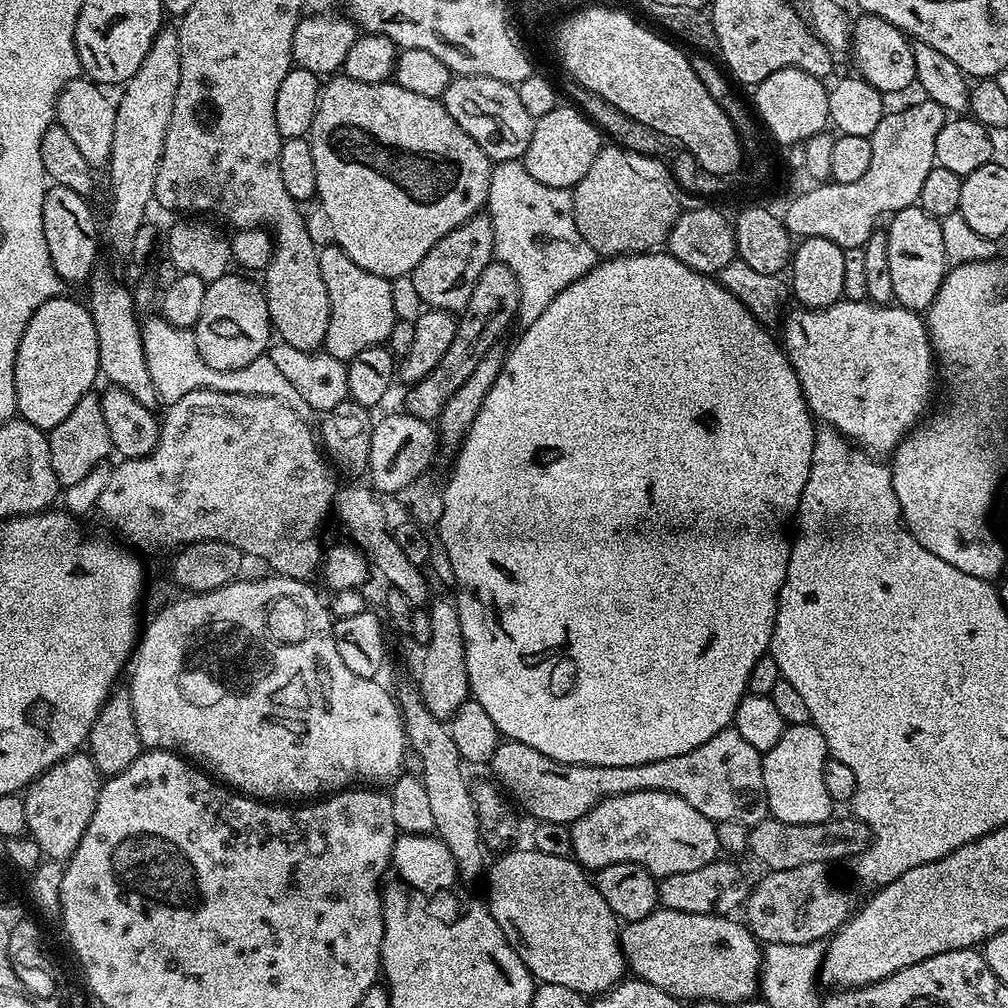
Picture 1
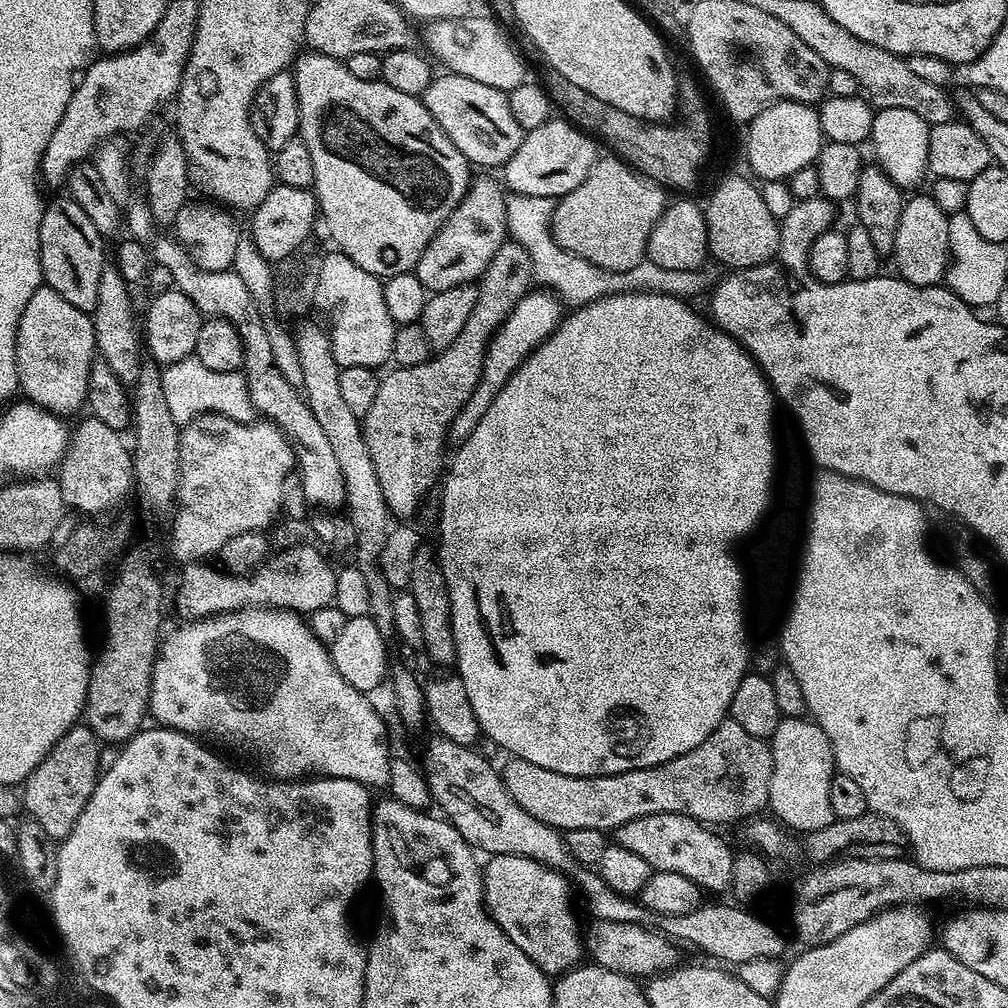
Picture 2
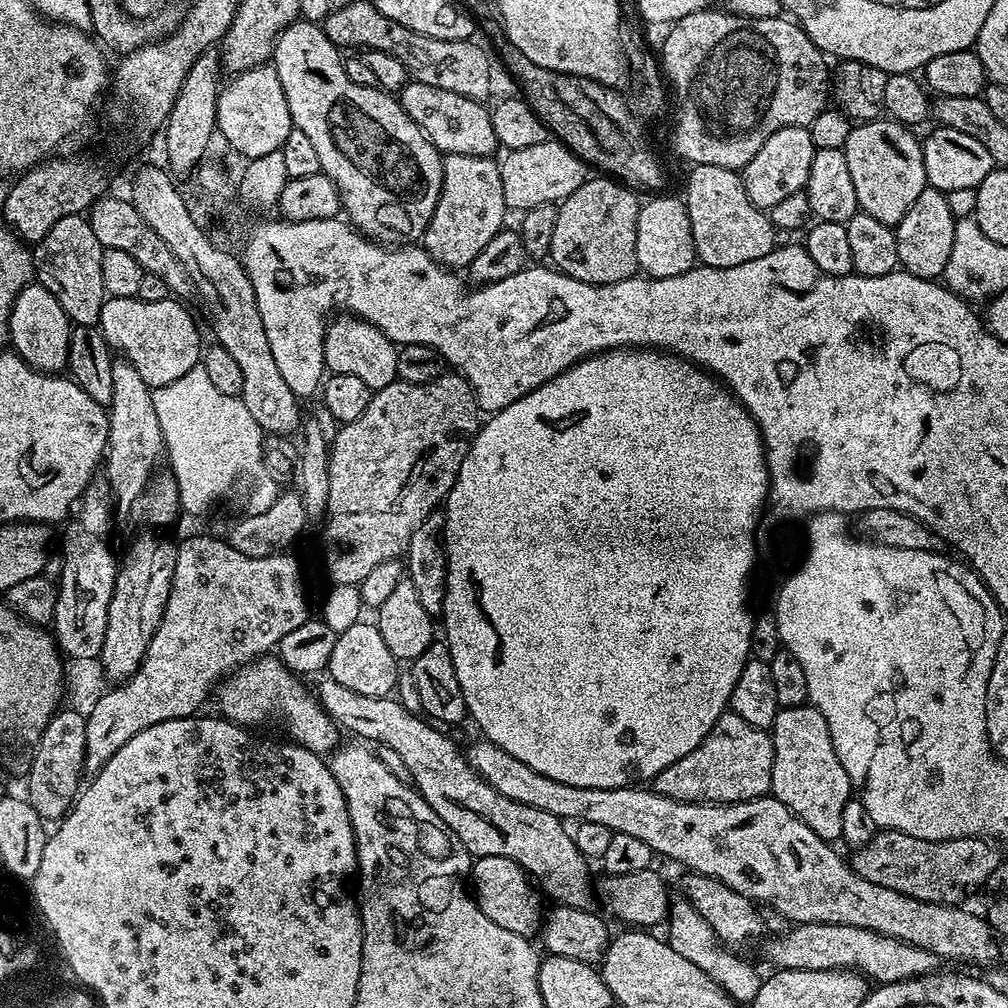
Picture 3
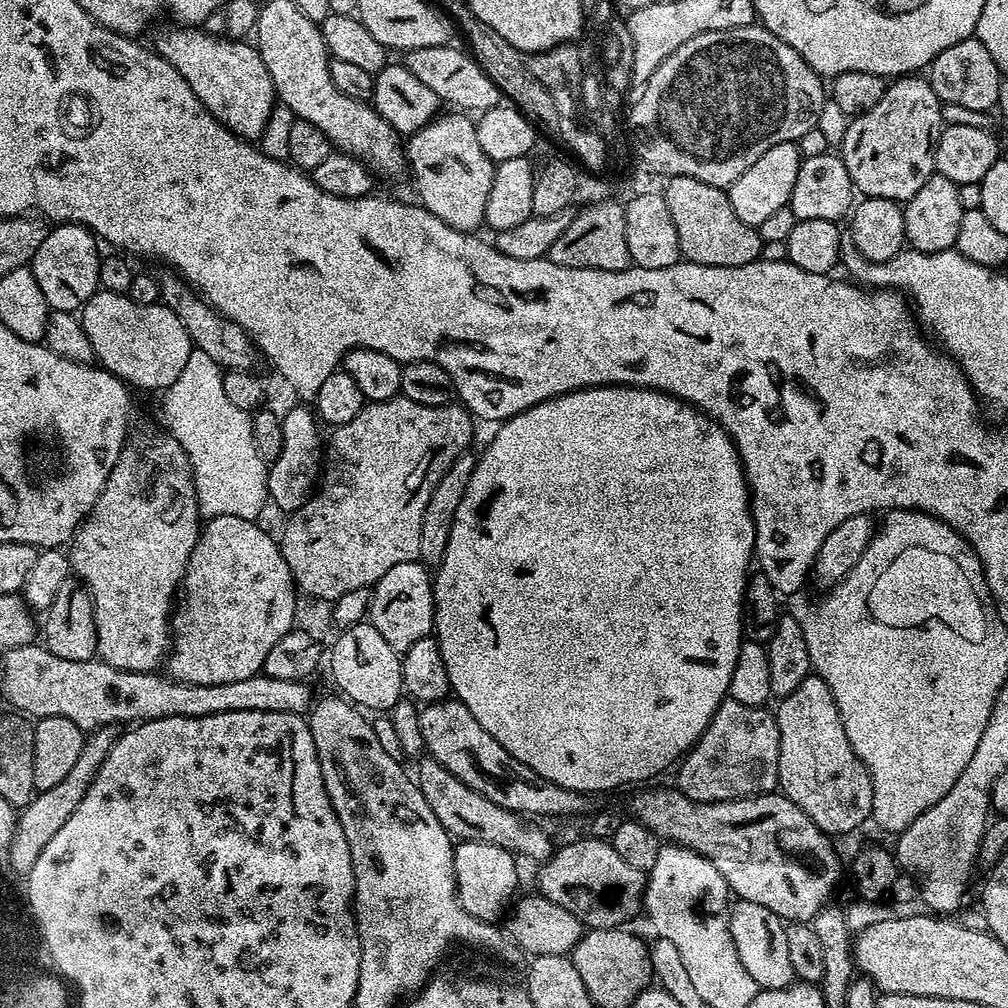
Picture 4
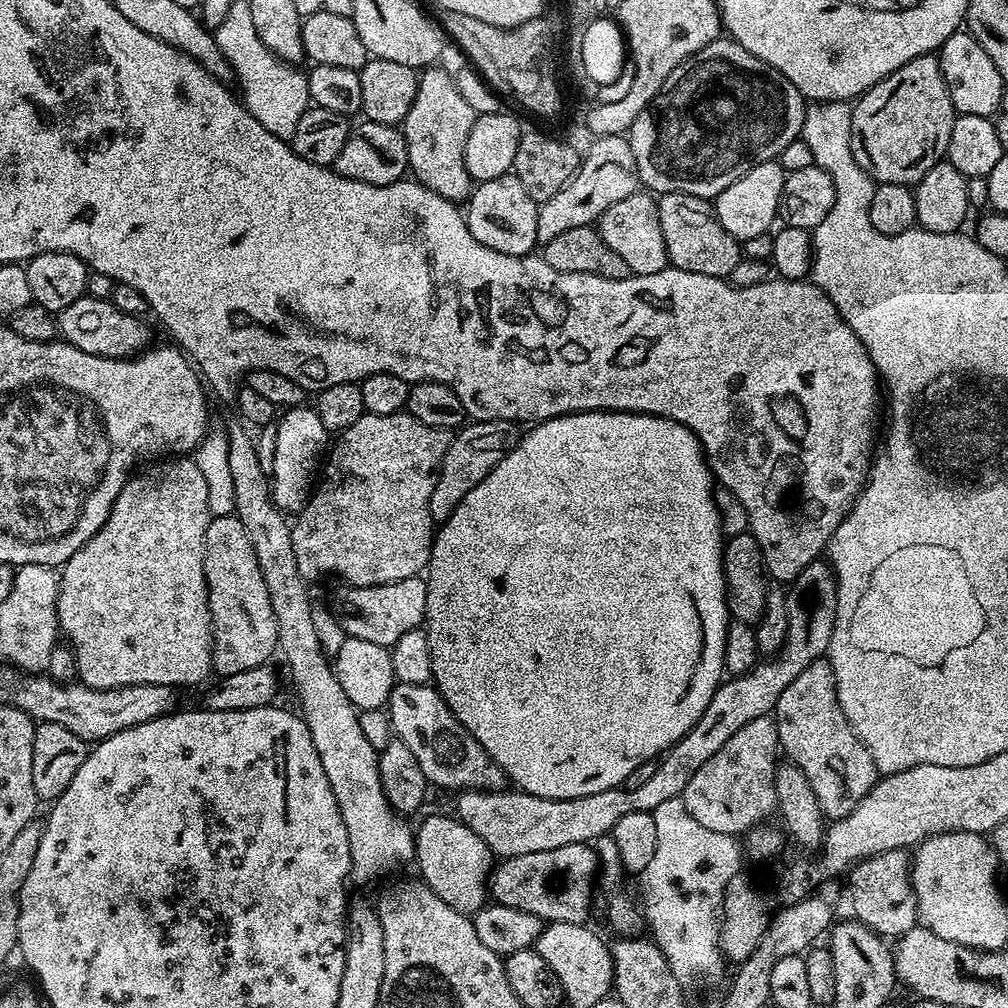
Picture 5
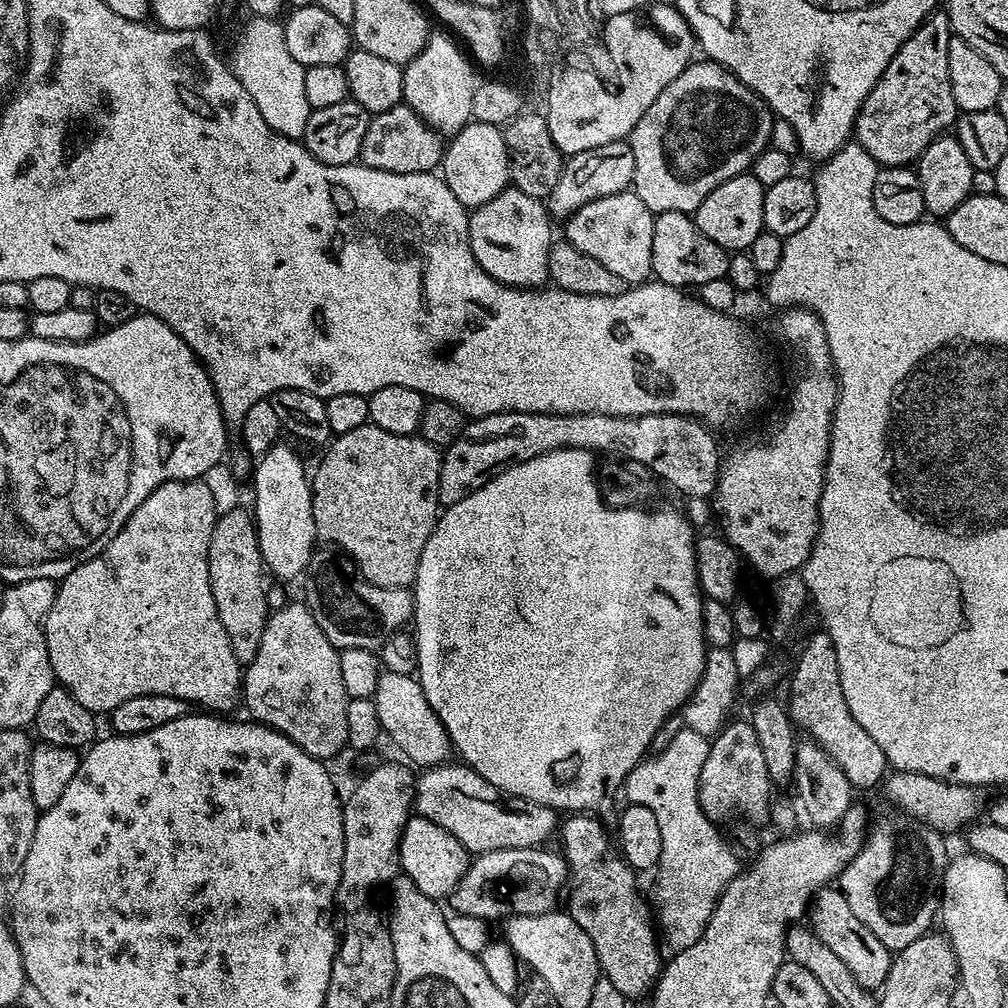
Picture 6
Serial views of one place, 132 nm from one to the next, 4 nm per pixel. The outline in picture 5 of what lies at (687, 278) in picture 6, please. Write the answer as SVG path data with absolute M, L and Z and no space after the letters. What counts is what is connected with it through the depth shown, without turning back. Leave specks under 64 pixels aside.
M665 192L657 199L656 205L658 206L658 222L662 222L662 238L666 238L666 254L671 267L678 270L690 270L694 274L710 274L725 278L730 276L731 271L742 259L742 244L726 230L722 230L722 222L718 222L716 209L709 201L694 194Z

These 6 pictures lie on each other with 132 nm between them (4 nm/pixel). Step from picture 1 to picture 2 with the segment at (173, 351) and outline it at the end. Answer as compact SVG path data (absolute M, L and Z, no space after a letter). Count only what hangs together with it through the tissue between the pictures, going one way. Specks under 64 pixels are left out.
M195 355L187 356L186 359L169 364L163 369L162 390L166 394L166 406L170 406L170 414L174 414L177 424L181 426L191 423L204 413L216 413L239 423L248 423L254 416L243 371L210 370L202 366L202 362Z

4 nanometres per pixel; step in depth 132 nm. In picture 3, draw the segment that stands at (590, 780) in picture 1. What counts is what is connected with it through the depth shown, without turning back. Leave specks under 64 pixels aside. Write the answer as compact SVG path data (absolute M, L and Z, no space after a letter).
M726 710L718 718L718 722L714 722L714 726L710 730L710 734L706 734L706 738L702 738L702 742L698 746L694 746L694 750L690 750L690 754L686 754L686 758L678 758L678 762L674 762L670 766L666 766L666 770L662 770L654 778L654 791L662 794L666 798L674 798L675 800L683 800L690 804L737 804L743 800L756 800L760 796L769 795L772 791L772 767L774 766L774 746L772 745L771 735L763 728L755 728L750 726L750 722L746 722L746 718L738 718L738 714L734 714L731 710Z

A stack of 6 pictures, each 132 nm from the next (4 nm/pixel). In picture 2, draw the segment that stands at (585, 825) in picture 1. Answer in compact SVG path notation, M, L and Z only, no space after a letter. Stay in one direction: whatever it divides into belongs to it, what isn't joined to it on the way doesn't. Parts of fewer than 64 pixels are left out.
M663 812L662 814L639 816L630 822L626 822L621 828L615 829L614 840L615 843L626 846L626 850L631 850L634 854L640 855L645 862L650 862L650 866L655 871L682 874L682 878L690 878L690 882L694 882L705 893L727 893L732 886L734 852L733 849L728 849L728 844L722 837L715 836L712 832L715 831L709 825L700 823L692 816Z

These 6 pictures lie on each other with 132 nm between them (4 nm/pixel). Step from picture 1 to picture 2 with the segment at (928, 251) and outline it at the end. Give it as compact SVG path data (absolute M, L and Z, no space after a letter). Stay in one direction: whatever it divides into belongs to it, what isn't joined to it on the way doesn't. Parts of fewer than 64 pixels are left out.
M931 195L916 196L905 203L902 222L898 222L898 238L894 242L891 259L896 260L899 279L919 288L939 285L945 279L949 264L947 224L949 216L932 200Z

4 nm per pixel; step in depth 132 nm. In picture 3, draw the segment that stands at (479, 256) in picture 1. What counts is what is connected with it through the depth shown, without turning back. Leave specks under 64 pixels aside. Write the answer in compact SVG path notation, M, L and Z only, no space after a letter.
M453 152L444 156L442 188L438 206L422 233L422 246L439 264L449 270L464 270L490 238L505 227L504 215L509 215L506 198L502 194L502 174L499 163L492 156L473 156L471 152Z

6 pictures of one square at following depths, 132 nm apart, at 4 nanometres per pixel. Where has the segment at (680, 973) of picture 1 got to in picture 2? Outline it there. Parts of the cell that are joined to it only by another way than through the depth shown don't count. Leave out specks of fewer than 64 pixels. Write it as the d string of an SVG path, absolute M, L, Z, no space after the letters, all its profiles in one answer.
M596 920L586 928L587 955L606 970L623 972L625 976L633 978L651 978L677 967L679 951L681 952L681 949L673 941L652 926Z

